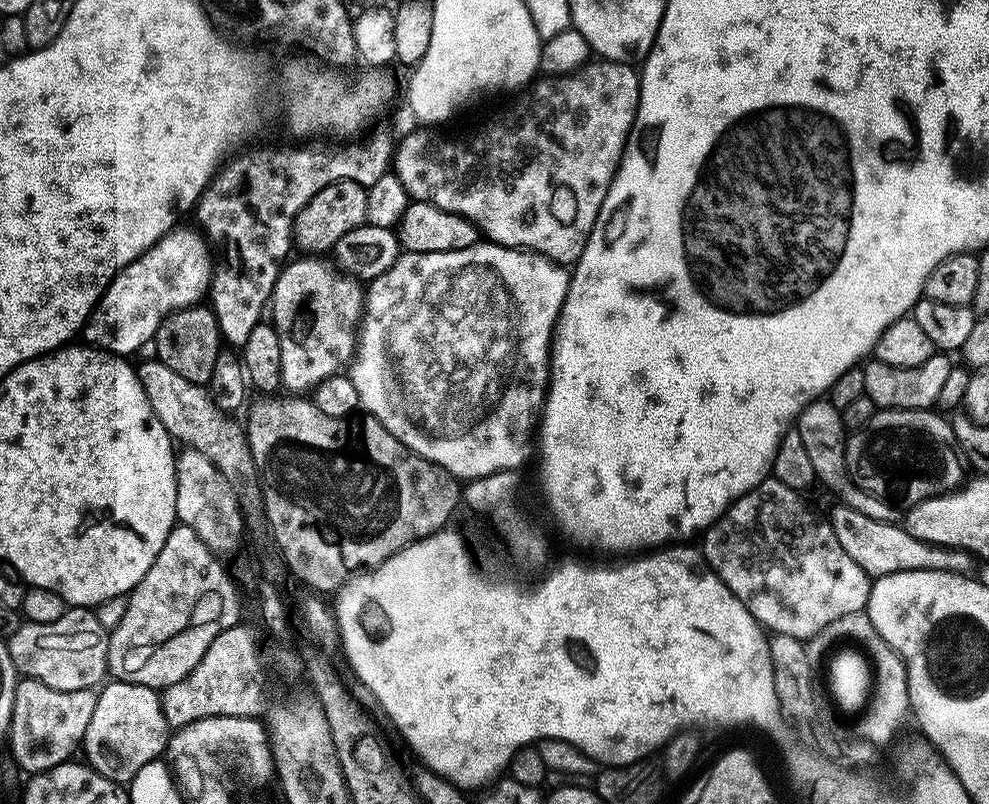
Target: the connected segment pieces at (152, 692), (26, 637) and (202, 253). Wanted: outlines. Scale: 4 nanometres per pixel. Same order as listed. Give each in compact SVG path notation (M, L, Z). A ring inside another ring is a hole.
M118 679L111 683L105 683L99 689L94 715L90 717L90 726L86 726L82 752L88 755L87 763L95 772L124 786L142 770L142 766L167 749L170 729L162 714L161 693L157 689Z
M66 614L53 624L21 623L20 628L7 637L8 653L21 677L37 680L54 690L95 689L105 679L103 676L108 672L105 633L95 627L83 632L79 618L72 615Z
M177 226L168 232L154 246L150 246L138 259L130 262L121 272L116 273L108 289L105 290L96 308L92 311L88 321L82 329L83 343L89 346L103 348L125 358L131 357L131 352L136 352L144 343L151 341L156 335L158 326L172 312L179 312L182 308L190 308L201 303L200 300L209 295L210 285L214 275L214 256L208 253L210 244L199 231L191 232L188 228Z

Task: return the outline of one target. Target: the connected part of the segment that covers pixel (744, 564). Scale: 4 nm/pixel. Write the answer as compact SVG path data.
M774 478L762 481L756 488L751 488L745 496L740 496L735 502L724 511L724 515L703 533L704 548L702 547L702 556L709 568L716 573L723 584L725 584L734 595L746 606L746 610L750 610L750 614L760 623L769 633L780 635L789 635L801 642L807 642L812 639L814 634L818 634L836 623L840 618L846 618L848 614L862 612L867 609L868 595L872 589L872 580L868 573L862 570L862 566L858 566L858 562L854 562L854 558L850 558L850 554L846 554L846 550L842 550L842 546L838 546L838 538L834 538L834 530L831 523L827 519L824 520L804 501L805 497L799 492L790 490L790 486L782 486L782 482L778 482Z

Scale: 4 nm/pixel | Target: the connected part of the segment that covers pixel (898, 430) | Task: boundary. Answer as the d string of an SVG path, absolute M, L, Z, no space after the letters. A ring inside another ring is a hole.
M885 408L877 410L866 427L853 431L847 437L844 457L852 481L864 492L880 500L896 502L905 495L905 485L912 487L912 500L921 504L935 496L952 494L965 483L966 461L960 450L960 443L951 423L941 413L922 408Z

